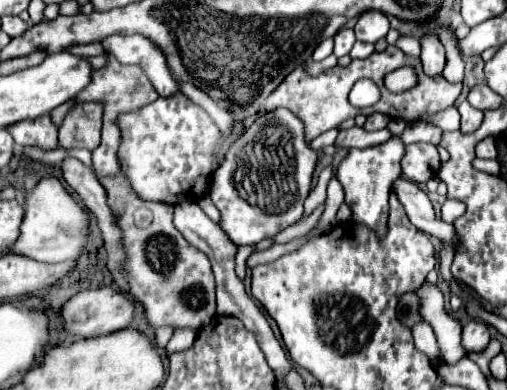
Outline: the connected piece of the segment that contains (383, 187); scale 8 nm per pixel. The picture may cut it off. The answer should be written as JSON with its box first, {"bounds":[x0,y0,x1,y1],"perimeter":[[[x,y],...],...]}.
{"bounds":[337,137,405,235],"perimeter":[[[391,137],[389,141],[367,147],[367,149],[351,149],[349,155],[341,161],[337,169],[337,179],[345,187],[345,203],[353,211],[353,221],[361,221],[375,229],[379,235],[387,231],[387,213],[389,213],[389,189],[393,181],[401,175],[399,163],[405,155],[405,145],[399,137]]]}

